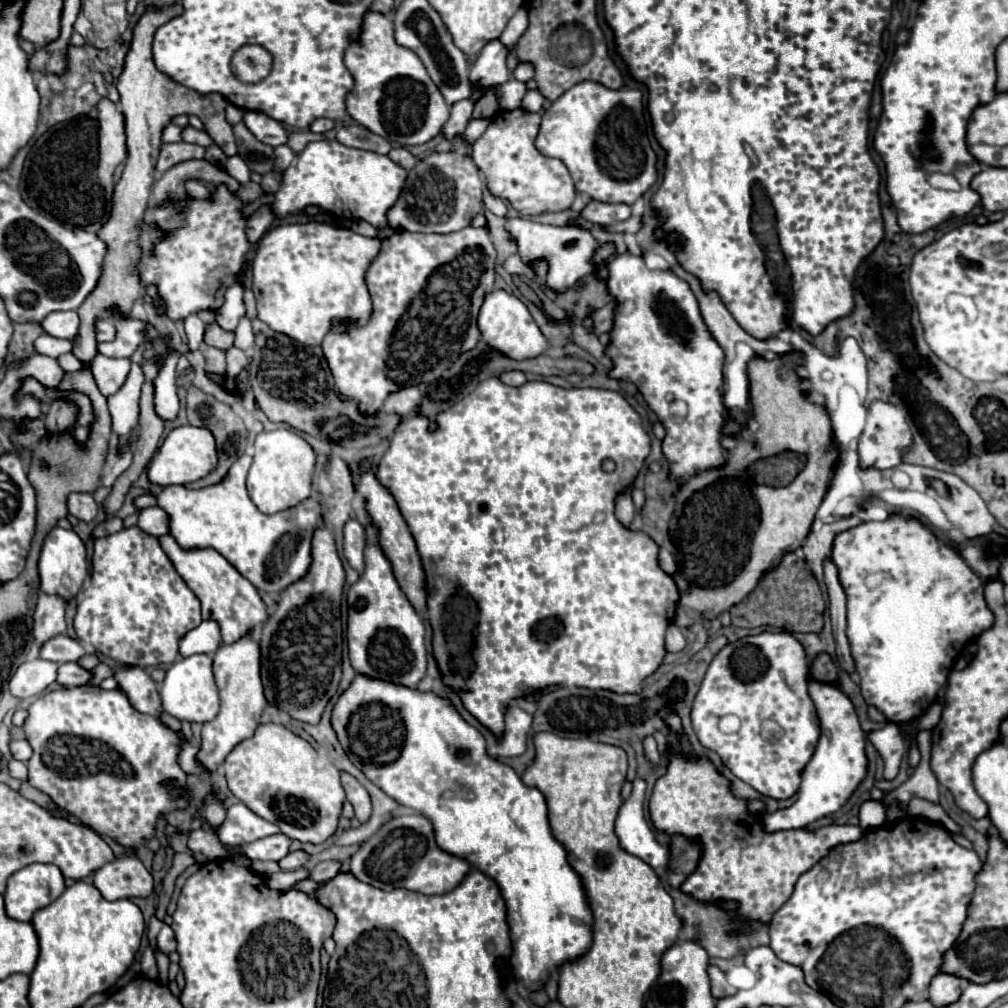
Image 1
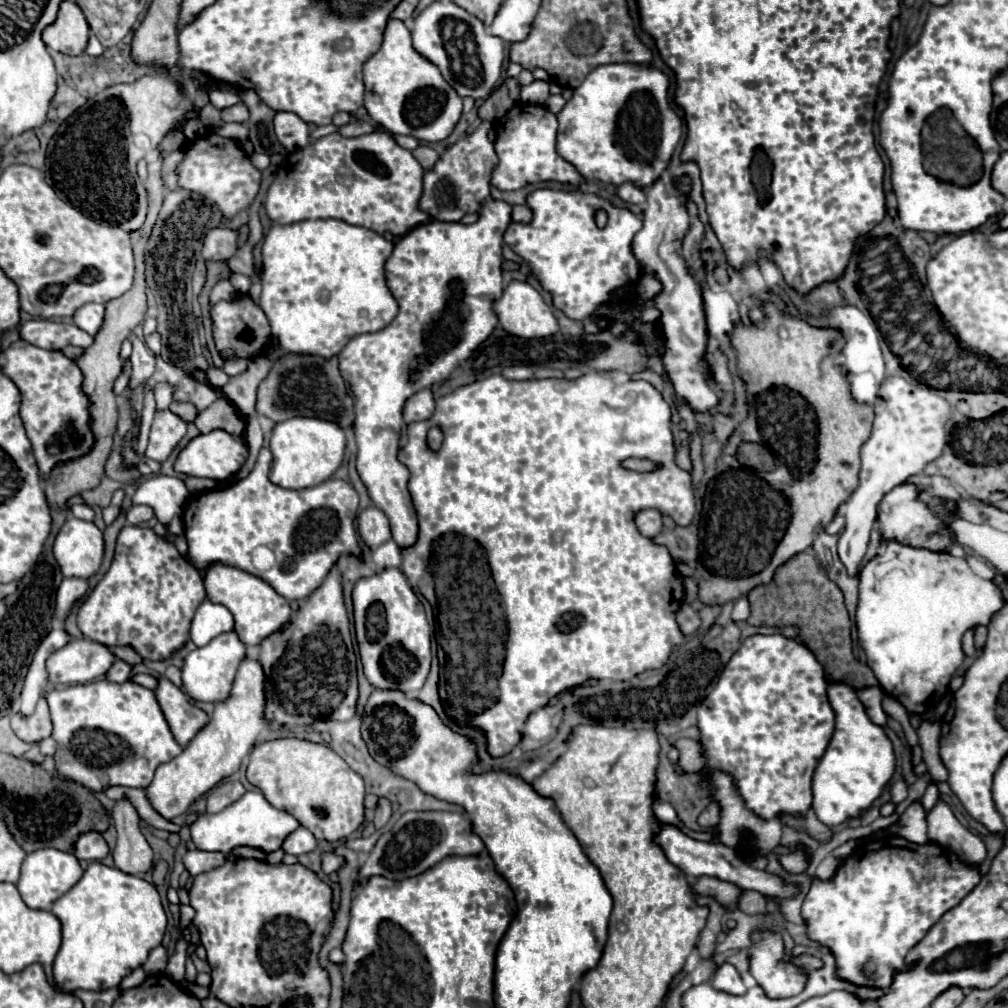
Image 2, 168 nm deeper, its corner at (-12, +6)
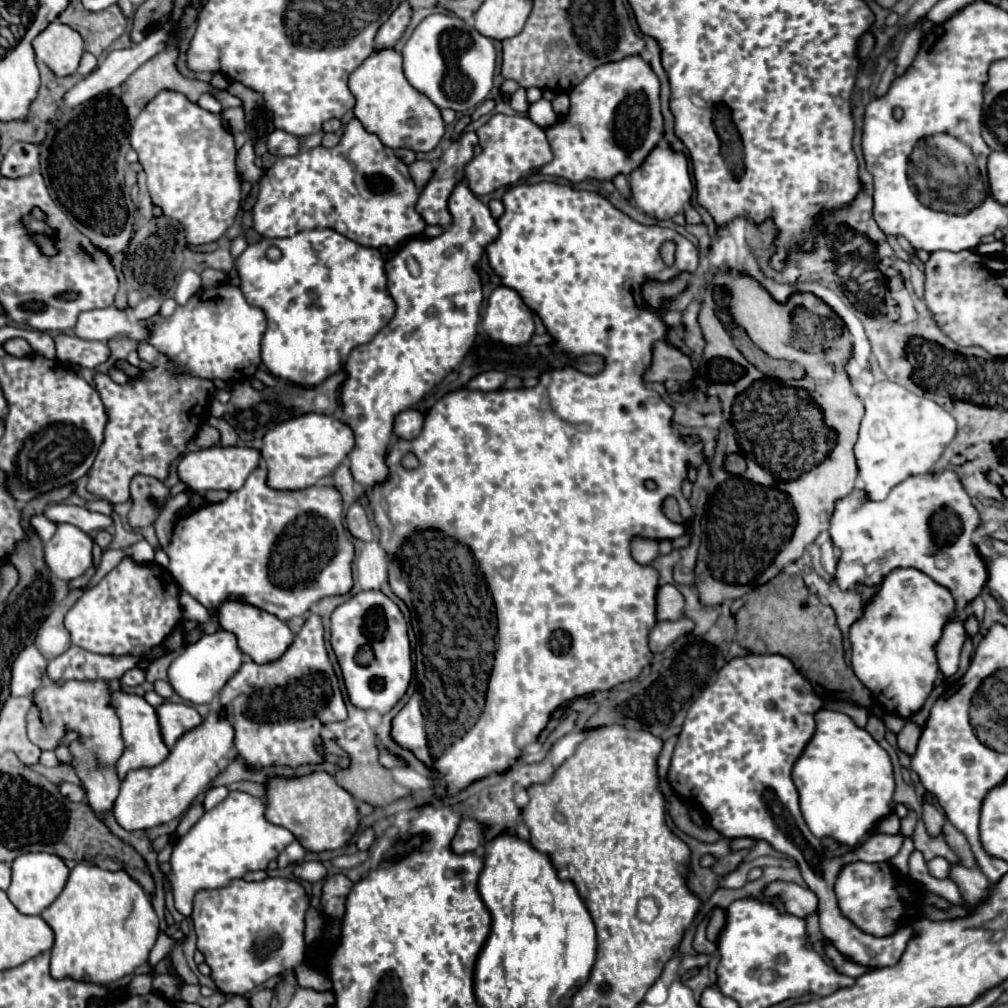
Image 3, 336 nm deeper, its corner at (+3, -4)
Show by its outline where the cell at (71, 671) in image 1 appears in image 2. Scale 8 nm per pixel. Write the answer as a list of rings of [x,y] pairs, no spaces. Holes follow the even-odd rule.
[[[118,660],[112,666],[112,672],[108,672],[106,680],[110,680],[110,682],[126,682],[126,680],[130,680],[130,676],[132,676],[132,666],[122,662],[122,660]]]

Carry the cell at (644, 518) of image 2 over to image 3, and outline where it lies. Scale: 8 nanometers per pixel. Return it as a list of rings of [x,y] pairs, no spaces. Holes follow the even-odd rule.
[[[637,536],[631,542],[631,554],[639,564],[649,564],[659,554],[657,542],[651,538],[645,538],[645,536]]]

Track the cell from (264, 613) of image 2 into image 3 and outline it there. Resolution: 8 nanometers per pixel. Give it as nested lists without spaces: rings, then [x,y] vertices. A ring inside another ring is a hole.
[[[221,602],[221,606],[217,606],[217,622],[223,630],[237,634],[237,646],[241,646],[241,652],[257,664],[277,660],[293,642],[293,632],[285,622],[265,610],[257,610],[257,606],[249,606],[247,602]]]

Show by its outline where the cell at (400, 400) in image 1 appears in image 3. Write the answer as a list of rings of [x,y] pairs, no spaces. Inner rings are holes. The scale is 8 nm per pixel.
[[[405,410],[395,418],[395,434],[403,440],[413,440],[415,436],[419,436],[421,428],[423,428],[423,414],[419,414],[417,410]]]

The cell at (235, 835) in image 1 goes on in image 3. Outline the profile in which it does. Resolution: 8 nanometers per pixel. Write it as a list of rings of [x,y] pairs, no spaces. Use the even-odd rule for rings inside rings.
[[[229,792],[219,806],[205,812],[201,820],[175,844],[171,856],[173,872],[169,874],[169,882],[173,886],[175,908],[179,914],[191,914],[191,900],[197,890],[221,888],[235,878],[243,878],[245,872],[265,870],[267,864],[295,840],[289,830],[267,822],[263,812],[265,804],[261,798],[245,792]]]

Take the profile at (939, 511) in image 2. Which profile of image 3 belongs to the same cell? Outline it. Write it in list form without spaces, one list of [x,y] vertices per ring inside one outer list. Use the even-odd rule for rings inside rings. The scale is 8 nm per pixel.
[[[945,470],[939,476],[913,476],[905,482],[897,484],[889,496],[881,502],[865,500],[861,490],[853,490],[849,496],[837,502],[829,534],[833,544],[839,548],[839,564],[835,572],[837,584],[847,590],[855,584],[869,584],[879,586],[885,574],[893,568],[917,568],[931,576],[937,584],[949,588],[955,596],[955,616],[947,622],[941,640],[937,644],[937,658],[939,670],[945,678],[957,674],[959,668],[959,652],[967,638],[963,628],[963,620],[967,618],[967,604],[981,592],[987,582],[987,570],[983,558],[979,556],[971,532],[979,526],[977,510],[973,508],[965,488],[957,480],[951,470]],[[943,508],[953,510],[961,520],[961,534],[949,542],[939,546],[933,542],[929,520],[935,512]]]

